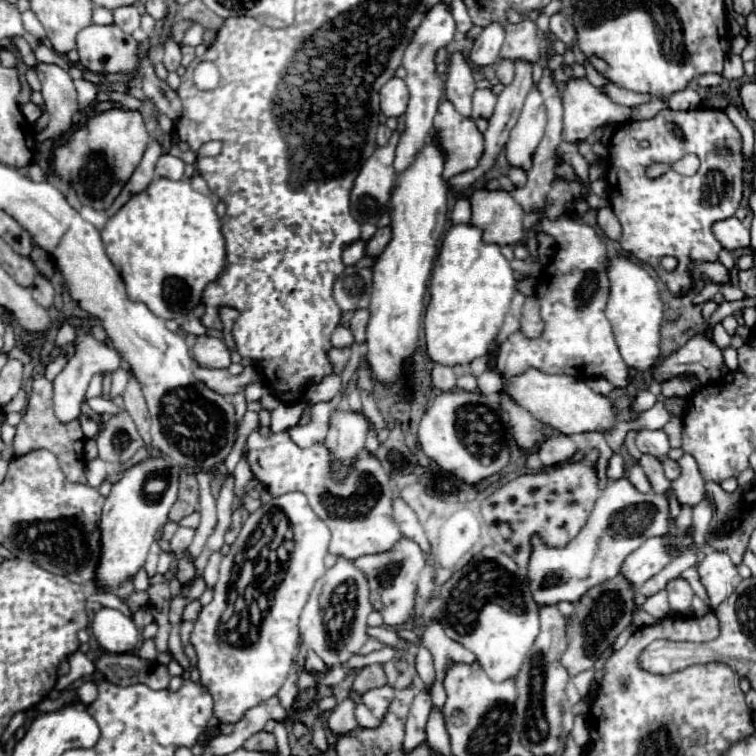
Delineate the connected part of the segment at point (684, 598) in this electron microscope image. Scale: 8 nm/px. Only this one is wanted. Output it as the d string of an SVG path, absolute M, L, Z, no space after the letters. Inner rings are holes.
M673 579L673 581L667 583L667 591L669 591L671 613L689 615L691 599L693 599L693 591L691 591L689 583L685 579Z

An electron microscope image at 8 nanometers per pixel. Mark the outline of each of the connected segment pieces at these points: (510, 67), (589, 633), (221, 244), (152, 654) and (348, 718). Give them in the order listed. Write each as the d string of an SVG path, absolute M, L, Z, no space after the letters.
M499 61L497 63L497 79L503 83L503 85L509 85L513 81L513 75L515 75L515 63L511 61Z
M617 575L611 581L605 581L597 587L593 587L579 603L575 603L575 613L571 617L571 625L567 631L567 651L563 653L563 665L571 677L579 675L581 671L587 671L595 665L599 653L611 645L617 635L631 623L631 611L635 607L633 603L633 587L629 581L625 581L621 575Z
M187 179L151 181L143 193L133 195L107 221L105 229L101 231L101 239L111 263L125 281L129 299L145 303L161 319L181 319L183 315L191 313L201 303L205 287L223 273L227 263L225 239L221 233L221 221L215 213L215 205L207 195L195 191Z
M145 639L143 641L143 645L141 645L141 649L137 651L137 655L139 657L143 657L143 659L155 659L157 657L157 647L155 647L155 641L153 639Z
M345 699L343 703L339 703L331 711L327 723L333 735L347 735L349 731L353 731L357 727L357 721L353 719L353 701Z

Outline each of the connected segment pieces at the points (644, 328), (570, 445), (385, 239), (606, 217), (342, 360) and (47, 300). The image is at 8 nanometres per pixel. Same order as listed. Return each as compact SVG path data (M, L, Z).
M617 255L611 259L607 269L611 281L611 293L607 301L607 319L611 321L613 335L619 347L623 361L637 371L649 371L657 363L659 357L659 341L661 341L661 321L663 321L663 303L659 299L659 289L655 279L629 257Z
M557 435L557 437L545 439L537 451L541 463L547 469L561 465L561 463L567 463L575 453L577 453L577 445L569 435Z
M379 227L377 233L371 237L371 241L367 243L367 255L379 257L389 241L391 241L391 227Z
M609 205L597 209L597 225L613 241L617 241L621 237L621 225L619 225L617 217L613 215L613 211L609 209Z
M345 347L345 349L331 349L331 351L329 351L329 359L331 359L333 371L335 371L337 375L341 375L343 367L349 363L349 355L351 355L349 347Z
M37 275L31 289L33 289L33 299L35 299L41 307L49 309L49 307L53 305L53 295L55 295L55 291L53 291L53 287L51 287L51 283L49 283L47 279L43 279L41 275Z

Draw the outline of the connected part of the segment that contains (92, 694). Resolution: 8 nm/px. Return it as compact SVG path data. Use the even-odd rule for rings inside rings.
M85 681L79 689L77 689L77 697L81 697L81 701L85 701L85 705L93 703L97 697L97 687L93 681Z

